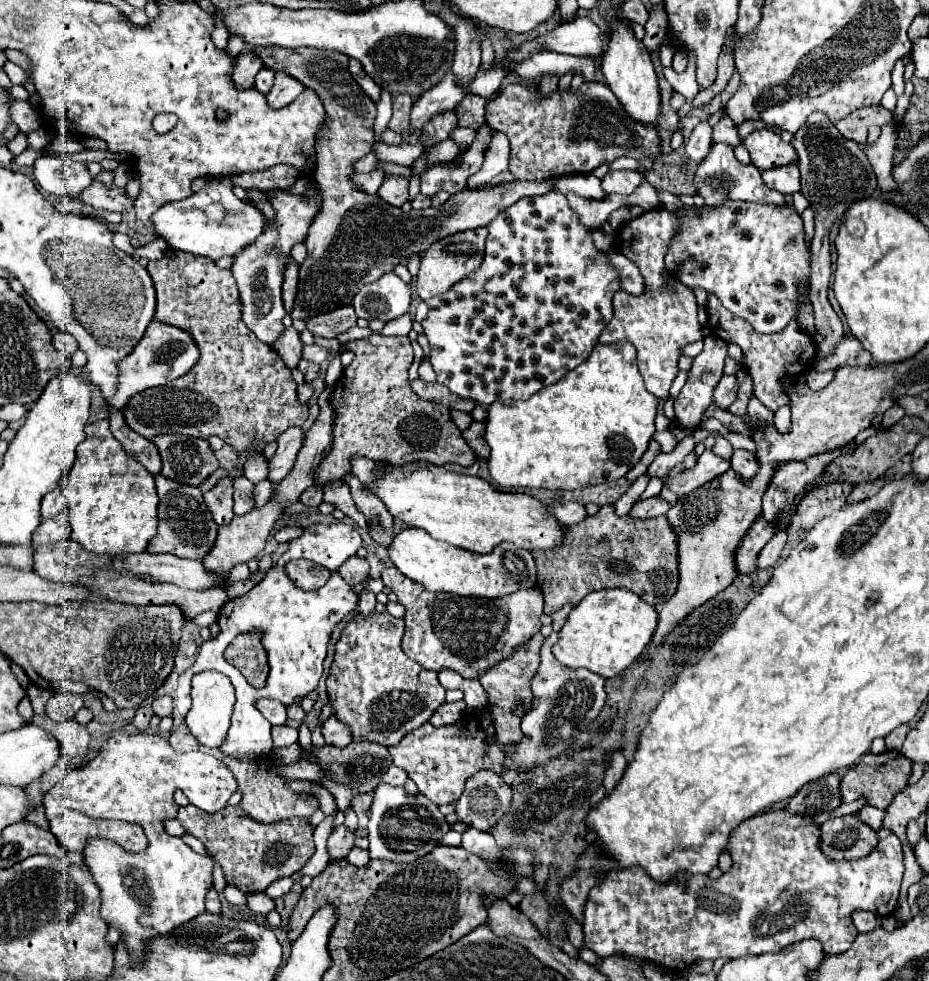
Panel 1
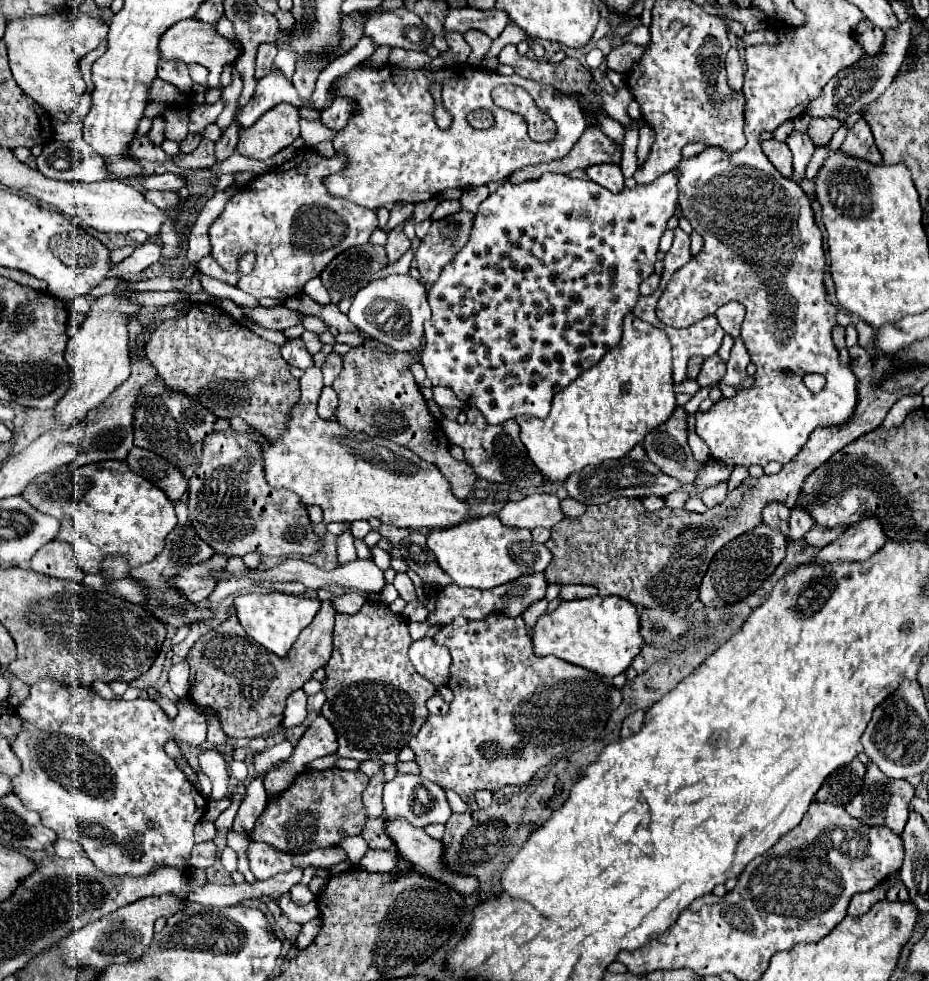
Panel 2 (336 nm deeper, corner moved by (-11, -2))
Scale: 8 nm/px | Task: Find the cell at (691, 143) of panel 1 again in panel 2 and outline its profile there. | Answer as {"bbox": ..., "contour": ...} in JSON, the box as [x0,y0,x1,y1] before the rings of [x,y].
{"bbox":[420,171,678,423],"contour":[[[668,171],[650,185],[636,187],[636,189],[624,189],[620,193],[612,193],[602,185],[596,185],[594,181],[584,179],[572,179],[568,175],[556,175],[556,173],[544,173],[536,181],[528,183],[504,183],[500,185],[492,195],[488,195],[476,217],[474,217],[474,231],[472,239],[468,241],[468,247],[462,247],[456,253],[456,259],[450,263],[450,267],[444,267],[440,273],[440,279],[430,287],[428,301],[432,307],[432,319],[424,323],[426,333],[426,349],[420,357],[420,363],[426,369],[428,379],[432,385],[448,387],[456,393],[456,397],[470,405],[478,407],[488,423],[504,423],[508,419],[514,419],[518,415],[532,415],[538,419],[546,419],[550,413],[552,397],[562,391],[566,385],[570,385],[576,377],[580,377],[586,369],[596,365],[610,349],[614,349],[622,339],[622,319],[634,309],[640,291],[638,285],[654,271],[656,255],[658,255],[658,241],[662,233],[666,231],[666,221],[674,215],[678,205],[678,173]]]}

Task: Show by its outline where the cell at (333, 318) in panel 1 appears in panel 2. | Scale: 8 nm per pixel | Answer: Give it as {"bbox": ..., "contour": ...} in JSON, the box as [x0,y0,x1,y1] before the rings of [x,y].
{"bbox":[244,305,302,331],"contour":[[[278,305],[274,309],[266,309],[266,307],[256,307],[256,309],[244,309],[244,313],[248,317],[252,317],[258,325],[268,327],[268,329],[276,329],[276,331],[284,331],[288,327],[294,325],[302,325],[302,313],[300,311],[292,311],[286,309],[284,305]]]}

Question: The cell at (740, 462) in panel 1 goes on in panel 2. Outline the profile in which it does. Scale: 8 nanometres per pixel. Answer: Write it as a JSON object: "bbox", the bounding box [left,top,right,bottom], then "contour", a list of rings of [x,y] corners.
{"bbox":[762,501,790,535],"contour":[[[772,501],[768,503],[764,509],[762,509],[762,519],[766,525],[774,527],[774,529],[780,529],[784,531],[784,535],[788,533],[788,519],[790,519],[790,509],[780,503],[780,501]]]}

